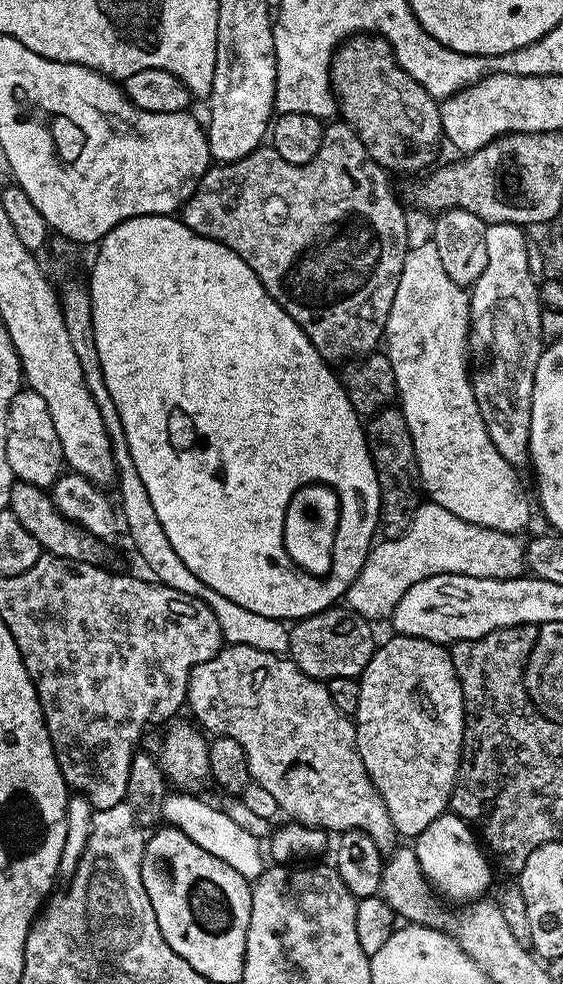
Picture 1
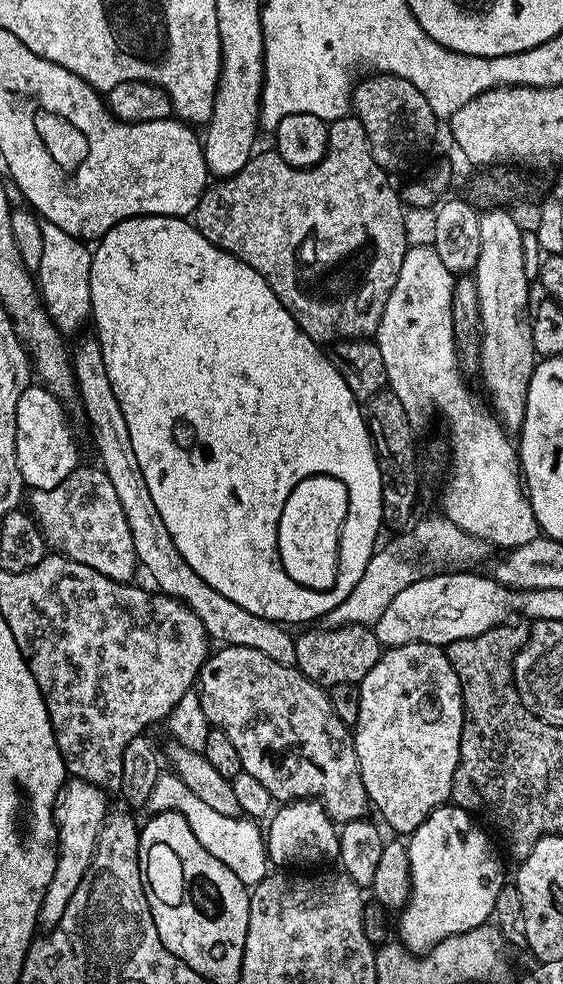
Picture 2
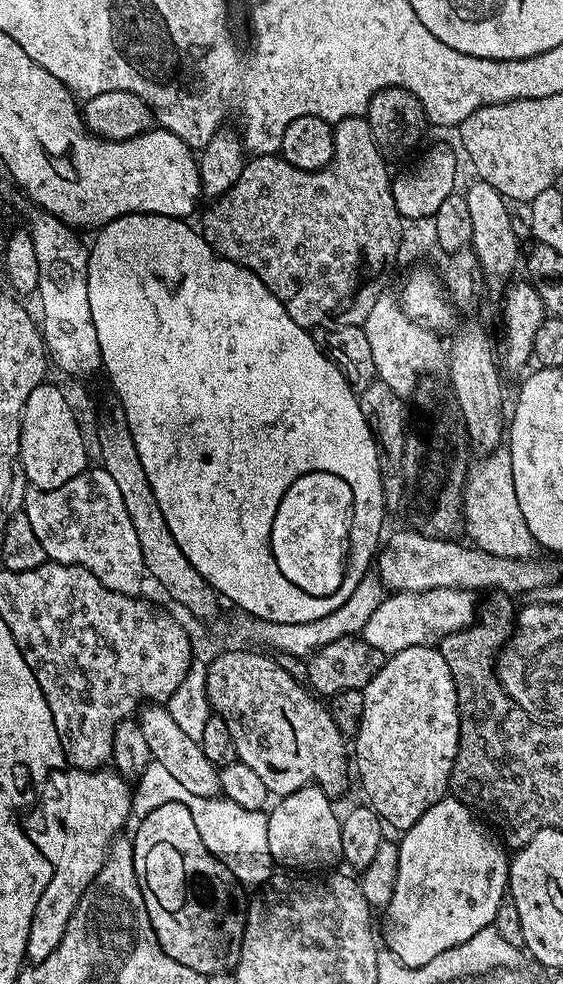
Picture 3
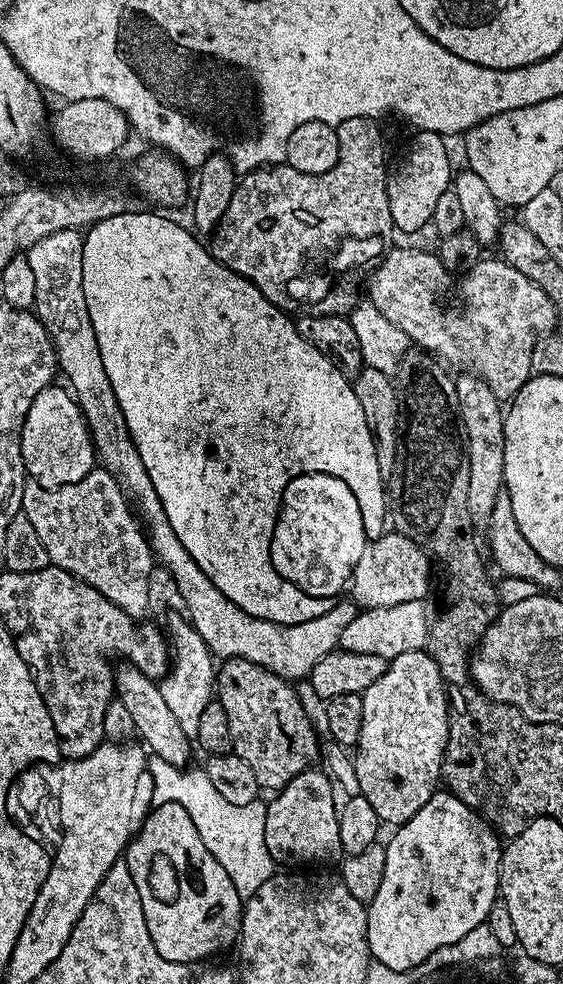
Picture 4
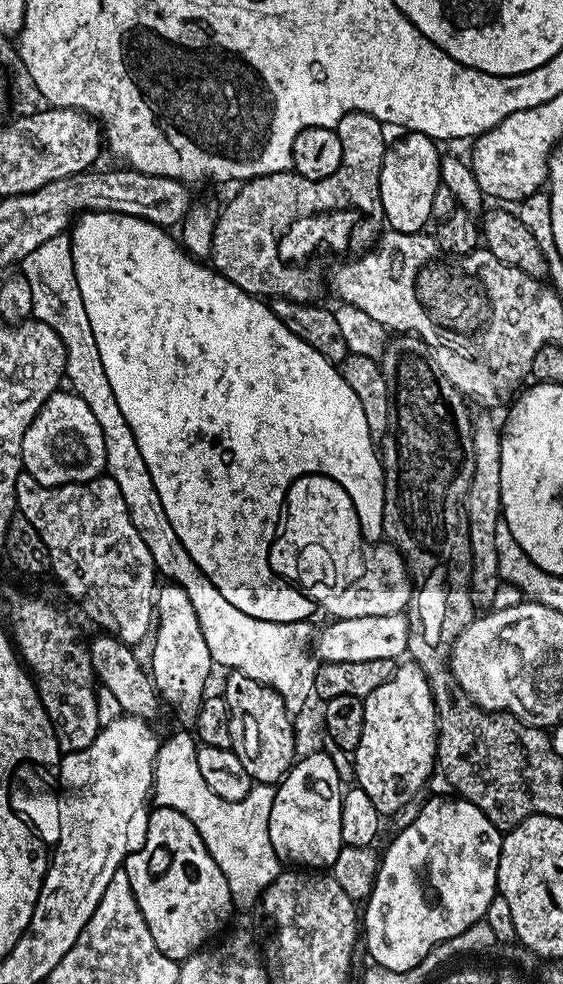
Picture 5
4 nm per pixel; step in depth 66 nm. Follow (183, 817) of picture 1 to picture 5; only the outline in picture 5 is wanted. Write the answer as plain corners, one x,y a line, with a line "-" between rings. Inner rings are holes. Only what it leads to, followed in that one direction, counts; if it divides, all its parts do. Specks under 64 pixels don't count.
188,730
179,731
169,740
165,739
158,750
156,763
152,769
151,799
153,801
156,799
155,803
161,808
173,808
186,814
186,818
194,822
194,830
198,830
214,862
218,862
218,870
226,874
233,905
237,909
248,908
255,900
257,903
263,897
264,890
270,887
274,878
282,871
281,862
274,854
274,846
270,846
270,806
274,806
276,789
271,784
253,783
250,794
246,794
246,798
238,802
220,800
218,794
214,794
214,790
206,786
206,778
202,778
202,773
198,771
198,762
194,755
193,733

